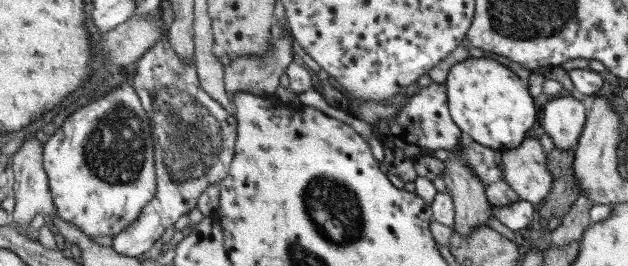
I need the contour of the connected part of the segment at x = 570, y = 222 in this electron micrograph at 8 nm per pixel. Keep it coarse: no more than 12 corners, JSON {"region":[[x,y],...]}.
{"region":[[577,195],[559,225],[550,231],[551,246],[580,240],[590,224],[591,200]]}

